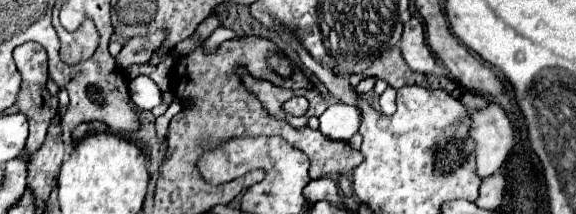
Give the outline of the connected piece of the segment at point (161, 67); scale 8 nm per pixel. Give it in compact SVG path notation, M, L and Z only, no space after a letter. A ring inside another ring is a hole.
M162 56L160 60L154 60L154 62L148 62L148 64L138 64L138 66L132 66L128 70L128 76L136 76L136 74L146 74L150 76L160 88L162 92L168 88L170 90L170 80L168 80L168 74L172 70L172 64L174 64L174 56Z

